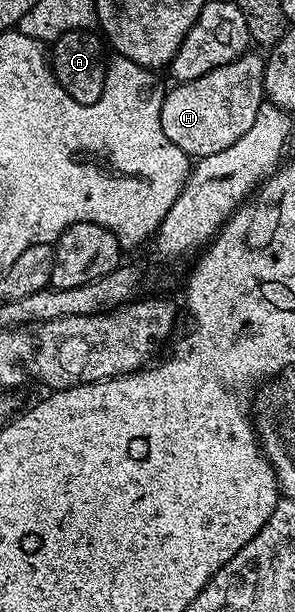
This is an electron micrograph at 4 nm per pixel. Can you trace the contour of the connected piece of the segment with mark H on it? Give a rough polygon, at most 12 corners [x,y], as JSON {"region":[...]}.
{"region":[[249,51],[164,94],[162,131],[189,158],[242,139],[265,104]]}

